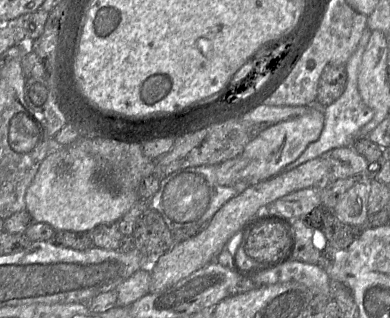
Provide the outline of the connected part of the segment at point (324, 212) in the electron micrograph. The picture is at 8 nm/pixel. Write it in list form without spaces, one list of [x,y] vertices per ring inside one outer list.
[[[321,204],[300,219],[307,227],[317,229],[318,233],[324,237],[326,247],[321,247],[324,253],[324,262],[330,260],[328,254],[333,250],[346,251],[350,244],[361,235],[364,228],[343,223],[338,219],[333,209]]]

